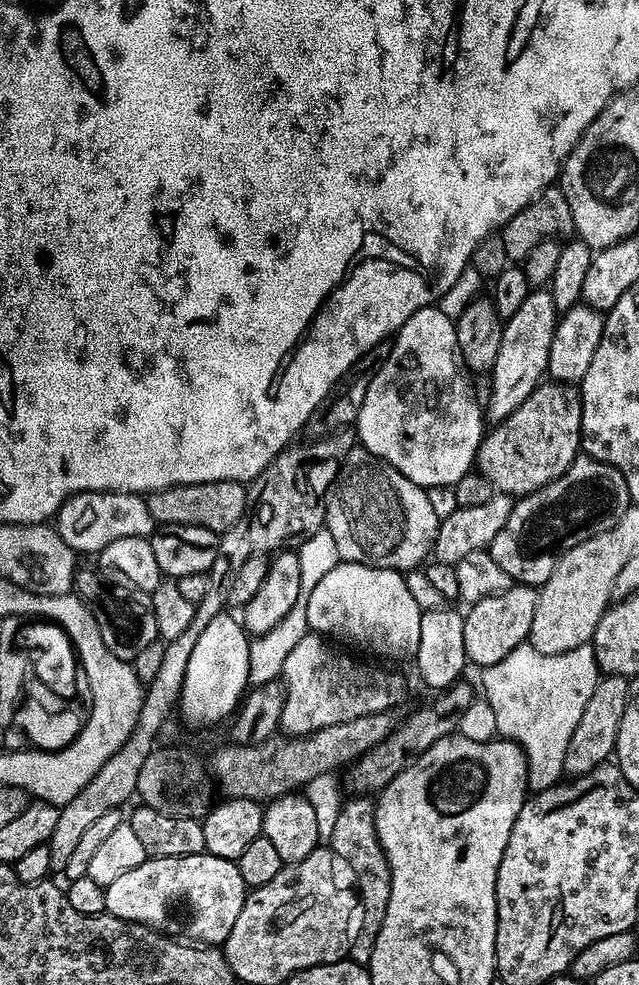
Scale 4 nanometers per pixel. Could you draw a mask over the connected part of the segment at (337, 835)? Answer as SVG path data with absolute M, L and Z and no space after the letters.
M353 795L348 799L341 803L338 810L330 846L334 854L340 855L350 865L350 870L356 879L354 887L357 894L360 895L362 922L358 930L358 938L354 938L352 943L350 959L356 964L367 966L376 945L378 930L382 926L382 918L386 918L386 902L390 902L392 871L386 862L386 854L378 842L375 803L368 796Z

